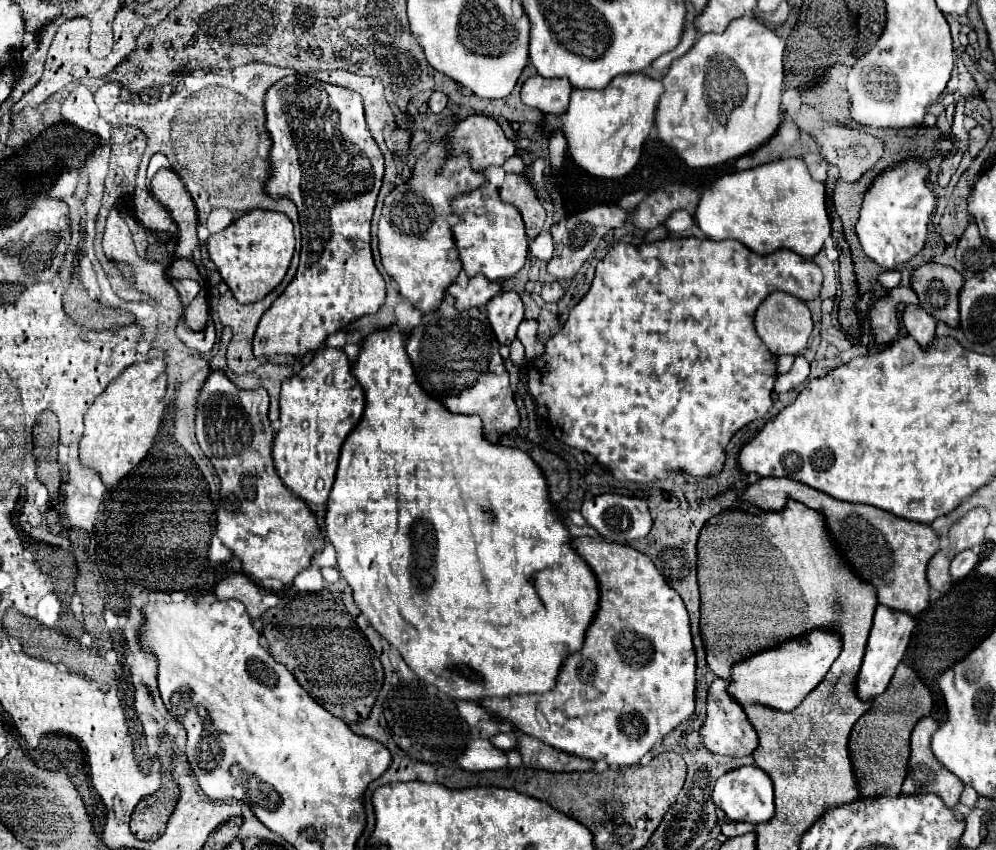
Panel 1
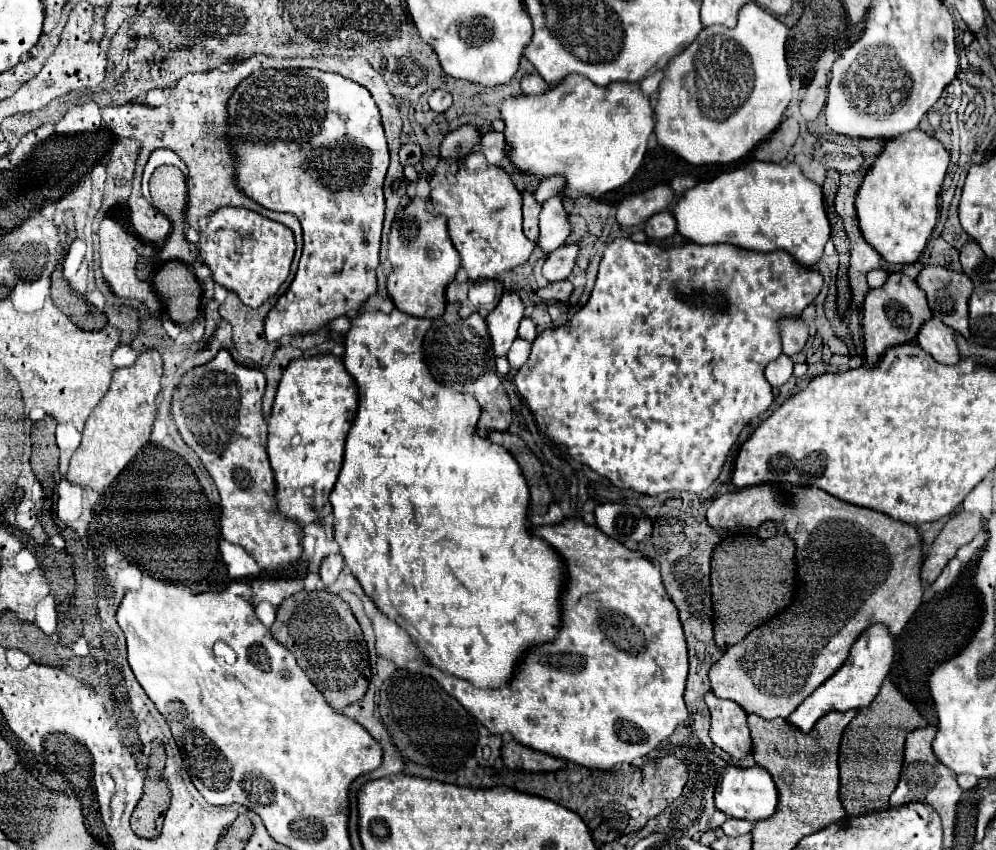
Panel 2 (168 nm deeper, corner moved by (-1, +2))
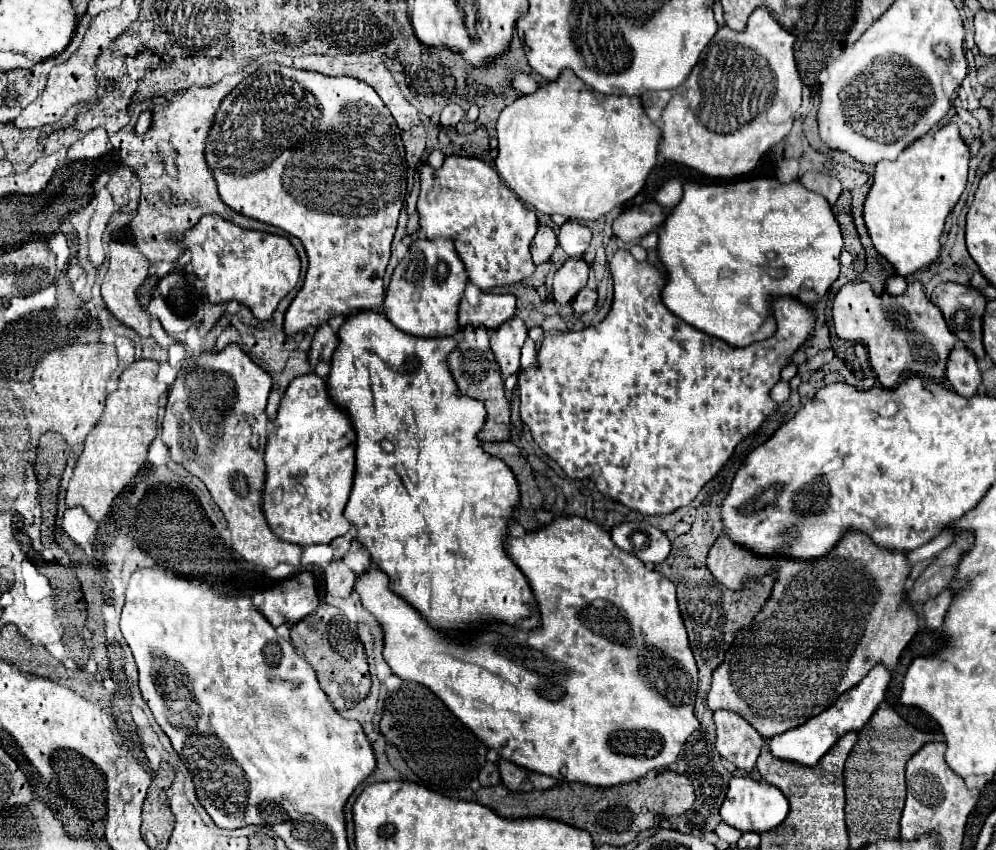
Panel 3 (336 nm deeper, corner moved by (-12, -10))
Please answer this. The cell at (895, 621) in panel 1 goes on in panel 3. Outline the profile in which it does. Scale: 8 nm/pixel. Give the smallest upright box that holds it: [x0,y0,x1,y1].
[769,666,891,766]

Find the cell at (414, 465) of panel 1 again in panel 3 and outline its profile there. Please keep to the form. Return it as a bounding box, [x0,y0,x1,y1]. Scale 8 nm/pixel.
[327,310,539,630]

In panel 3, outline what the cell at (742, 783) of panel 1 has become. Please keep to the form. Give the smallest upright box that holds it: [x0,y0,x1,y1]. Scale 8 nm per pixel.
[719,778,789,832]

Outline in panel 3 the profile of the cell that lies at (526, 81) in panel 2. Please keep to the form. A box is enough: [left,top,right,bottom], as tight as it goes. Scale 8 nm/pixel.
[511,72,539,94]

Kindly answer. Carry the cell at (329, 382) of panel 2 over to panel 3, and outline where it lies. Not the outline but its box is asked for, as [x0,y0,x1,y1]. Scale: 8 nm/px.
[263,374,355,546]

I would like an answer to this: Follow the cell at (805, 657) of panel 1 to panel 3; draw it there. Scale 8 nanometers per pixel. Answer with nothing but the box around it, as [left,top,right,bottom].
[707,532,919,738]

